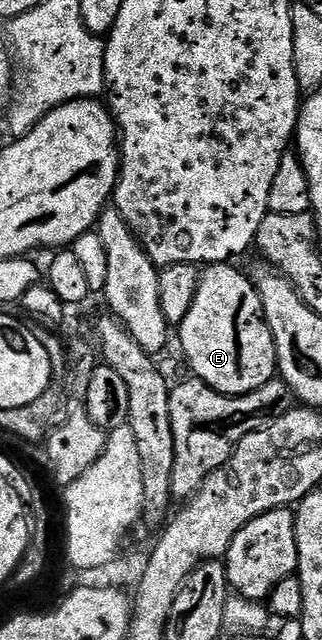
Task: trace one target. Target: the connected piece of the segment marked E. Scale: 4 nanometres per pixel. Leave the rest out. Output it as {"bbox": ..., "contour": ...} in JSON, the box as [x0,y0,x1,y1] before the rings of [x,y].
{"bbox":[179,262,278,395],"contour":[[[232,262],[215,263],[201,272],[199,293],[179,328],[181,351],[194,376],[224,395],[246,395],[278,374],[271,329],[265,323],[261,298],[248,274]]]}

